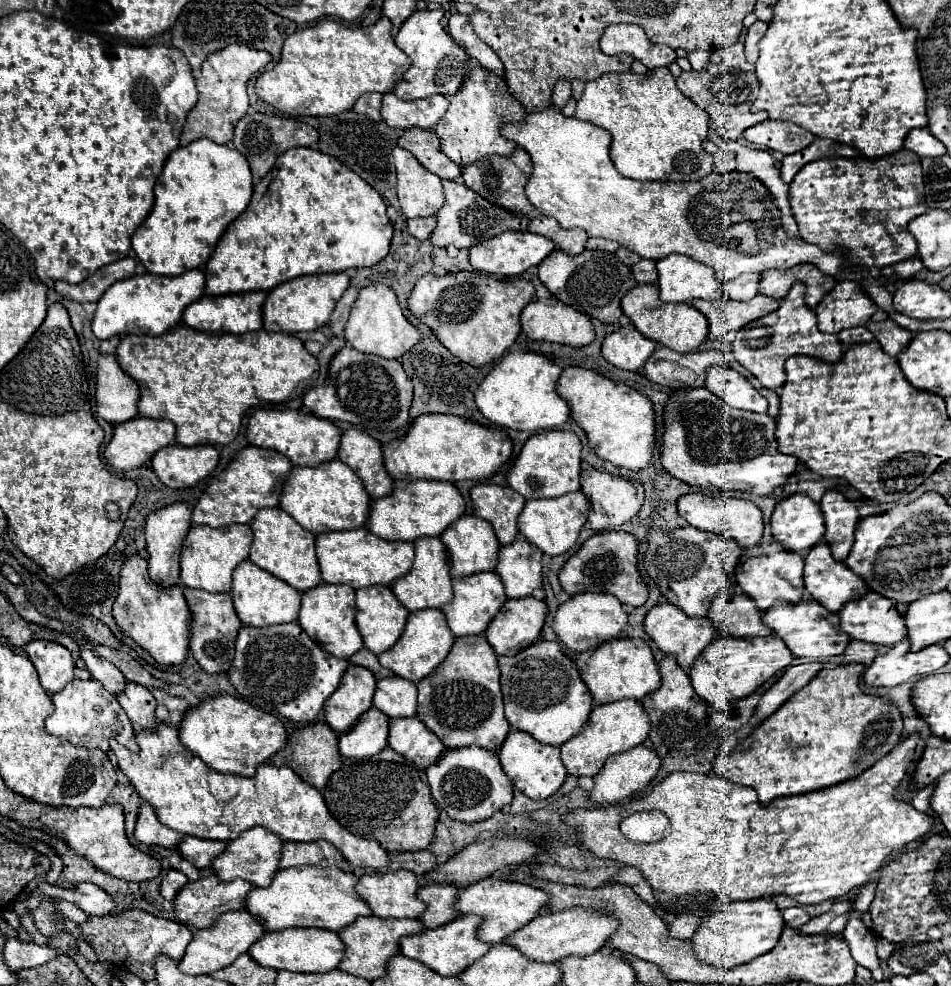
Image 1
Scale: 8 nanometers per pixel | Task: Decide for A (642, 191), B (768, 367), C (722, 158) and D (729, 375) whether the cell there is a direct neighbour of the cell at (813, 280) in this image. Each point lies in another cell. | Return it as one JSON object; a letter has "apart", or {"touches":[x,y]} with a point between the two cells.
{"A":{"touches":[821,271]},"B":{"touches":[804,298]},"C":"apart","D":"apart"}

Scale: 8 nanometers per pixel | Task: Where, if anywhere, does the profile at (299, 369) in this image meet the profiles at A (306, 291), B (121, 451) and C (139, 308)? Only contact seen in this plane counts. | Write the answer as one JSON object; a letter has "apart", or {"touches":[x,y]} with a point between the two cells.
{"A":{"touches":[278,331]},"B":{"touches":[162,419]},"C":{"touches":[151,335]}}

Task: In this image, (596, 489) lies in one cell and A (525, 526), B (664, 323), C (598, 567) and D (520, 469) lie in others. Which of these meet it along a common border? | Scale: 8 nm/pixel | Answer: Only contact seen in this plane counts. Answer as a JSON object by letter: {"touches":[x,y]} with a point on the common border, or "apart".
{"A":{"touches":[589,505]},"B":"apart","C":{"touches":[606,530]},"D":{"touches":[579,480]}}

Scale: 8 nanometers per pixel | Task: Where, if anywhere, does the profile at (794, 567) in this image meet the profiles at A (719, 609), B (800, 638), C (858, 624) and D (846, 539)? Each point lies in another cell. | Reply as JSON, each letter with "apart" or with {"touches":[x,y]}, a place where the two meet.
{"A":{"touches":[751,599]},"B":{"touches":[782,600]},"C":"apart","D":"apart"}

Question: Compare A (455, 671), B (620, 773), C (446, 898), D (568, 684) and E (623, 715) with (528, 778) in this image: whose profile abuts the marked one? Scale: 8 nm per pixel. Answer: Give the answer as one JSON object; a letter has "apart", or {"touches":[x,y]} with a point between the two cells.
{"A":{"touches":[503,740]},"B":"apart","C":"apart","D":{"touches":[535,738]},"E":{"touches":[562,761]}}

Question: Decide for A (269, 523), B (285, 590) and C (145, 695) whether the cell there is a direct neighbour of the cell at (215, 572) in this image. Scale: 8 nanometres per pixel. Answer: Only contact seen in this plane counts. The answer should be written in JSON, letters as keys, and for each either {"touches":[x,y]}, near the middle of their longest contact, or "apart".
{"A":{"touches":[251,541]},"B":{"touches":[232,572]},"C":"apart"}

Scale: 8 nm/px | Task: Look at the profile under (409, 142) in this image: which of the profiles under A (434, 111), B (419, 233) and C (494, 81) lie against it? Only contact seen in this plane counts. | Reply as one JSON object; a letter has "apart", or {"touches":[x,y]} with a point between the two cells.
{"A":{"touches":[417,127]},"B":"apart","C":{"touches":[443,150]}}

